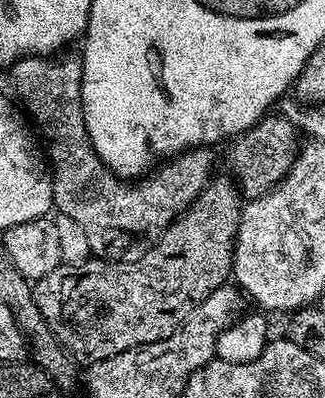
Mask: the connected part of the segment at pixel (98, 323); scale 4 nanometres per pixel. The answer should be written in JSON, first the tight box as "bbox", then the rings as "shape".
{"bbox":[33,175,244,363],"shape":[[[221,175],[215,176],[197,199],[168,228],[157,234],[155,241],[158,242],[151,249],[143,248],[133,259],[91,259],[79,265],[60,264],[33,282],[34,301],[40,314],[71,357],[91,363],[140,344],[164,340],[184,323],[186,316],[210,292],[231,280],[234,240],[244,201],[239,186],[230,181],[225,181]]]}

